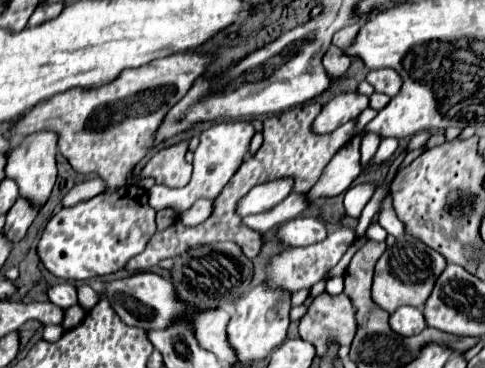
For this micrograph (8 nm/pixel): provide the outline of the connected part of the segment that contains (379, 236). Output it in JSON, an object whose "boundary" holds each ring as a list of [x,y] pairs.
{"boundary":[[[375,220],[375,222],[371,222],[369,224],[369,228],[365,230],[365,234],[363,234],[367,240],[375,240],[375,242],[383,242],[385,240],[385,236],[387,236],[387,232],[385,232],[385,228]]]}

